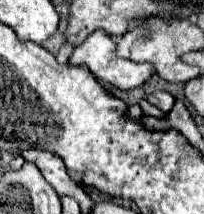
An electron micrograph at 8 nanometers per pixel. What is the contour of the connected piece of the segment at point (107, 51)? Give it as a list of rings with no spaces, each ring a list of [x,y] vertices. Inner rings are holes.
[[[97,30],[89,34],[79,46],[75,46],[71,58],[71,66],[85,64],[97,80],[107,82],[119,90],[133,90],[143,86],[151,74],[151,64],[137,64],[117,56],[117,44],[111,34],[105,30]]]

